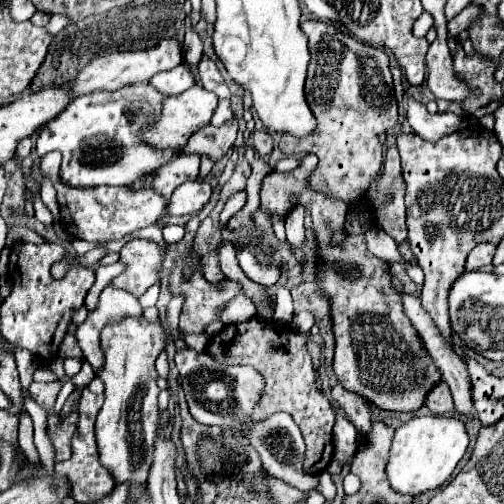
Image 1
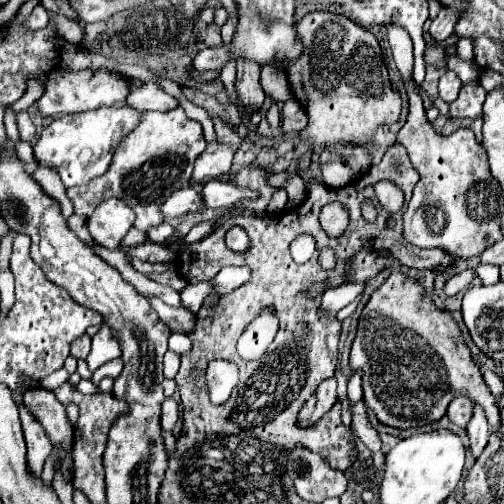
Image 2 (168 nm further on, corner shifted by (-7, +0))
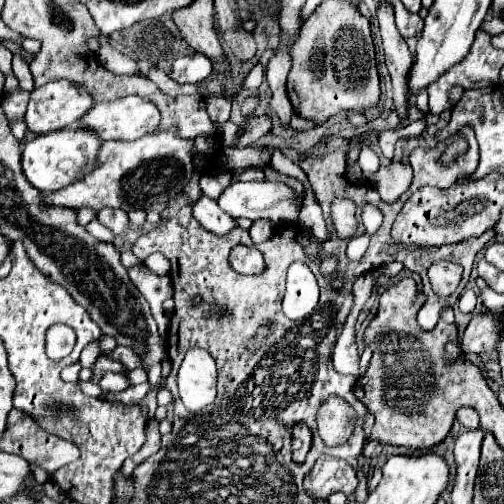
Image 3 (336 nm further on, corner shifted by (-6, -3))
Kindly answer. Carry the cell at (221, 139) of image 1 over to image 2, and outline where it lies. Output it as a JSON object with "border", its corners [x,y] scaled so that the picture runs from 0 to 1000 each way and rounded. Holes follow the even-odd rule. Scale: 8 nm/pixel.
{"border":[[[484,113],[472,117],[468,185],[480,204],[504,208],[504,212],[516,212],[528,192],[516,173],[516,133],[504,121],[484,121]]]}

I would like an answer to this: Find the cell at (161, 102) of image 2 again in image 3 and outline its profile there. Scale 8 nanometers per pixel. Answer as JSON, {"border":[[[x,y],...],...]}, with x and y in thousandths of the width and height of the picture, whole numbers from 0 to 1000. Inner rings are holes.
{"border":[[[248,190],[224,202],[185,206],[161,250],[188,254],[200,278],[268,278],[315,250],[319,222],[300,198]]]}

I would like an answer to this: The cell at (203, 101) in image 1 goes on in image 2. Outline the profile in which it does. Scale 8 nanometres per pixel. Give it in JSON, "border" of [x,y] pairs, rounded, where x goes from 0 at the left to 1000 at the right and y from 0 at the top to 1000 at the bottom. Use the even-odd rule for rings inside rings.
{"border":[[[349,212],[333,224],[286,224],[278,248],[238,280],[226,300],[222,327],[214,339],[175,367],[135,375],[135,391],[147,399],[147,423],[171,427],[190,415],[214,391],[238,391],[266,423],[270,423],[270,450],[278,458],[294,458],[294,450],[313,446],[325,438],[317,423],[317,407],[365,367],[377,363],[381,335],[389,312],[409,296],[401,248],[373,236],[361,212]]]}

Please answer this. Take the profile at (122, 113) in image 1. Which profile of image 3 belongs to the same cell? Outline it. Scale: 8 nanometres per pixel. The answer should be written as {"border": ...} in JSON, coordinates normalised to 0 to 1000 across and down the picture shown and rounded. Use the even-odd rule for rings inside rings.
{"border":[[[125,254],[125,258],[105,258],[93,266],[73,270],[69,278],[54,282],[42,306],[42,325],[54,357],[85,377],[89,385],[121,377],[149,357],[161,357],[188,325],[196,313],[196,294],[200,294],[200,274],[188,258],[181,254]]]}

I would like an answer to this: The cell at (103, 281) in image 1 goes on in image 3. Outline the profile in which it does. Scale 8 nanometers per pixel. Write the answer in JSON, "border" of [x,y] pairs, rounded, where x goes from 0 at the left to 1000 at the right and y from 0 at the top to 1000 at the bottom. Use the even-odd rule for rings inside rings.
{"border":[[[232,687],[220,698],[212,698],[212,706],[220,714],[236,714],[252,734],[264,734],[276,726],[276,714],[268,714],[268,698],[260,698],[260,690],[252,687]]]}

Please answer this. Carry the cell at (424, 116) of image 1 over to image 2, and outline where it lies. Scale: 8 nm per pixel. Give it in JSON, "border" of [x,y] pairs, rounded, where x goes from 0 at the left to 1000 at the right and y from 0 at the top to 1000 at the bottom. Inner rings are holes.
{"border":[[[786,50],[766,54],[766,73],[778,97],[778,113],[786,121],[790,141],[798,145],[802,157],[817,153],[817,133],[821,133],[821,105],[817,105],[817,77],[810,73],[806,58],[794,58]]]}

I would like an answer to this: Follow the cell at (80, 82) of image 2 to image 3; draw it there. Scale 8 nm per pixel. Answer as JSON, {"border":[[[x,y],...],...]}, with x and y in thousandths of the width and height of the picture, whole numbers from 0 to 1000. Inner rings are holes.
{"border":[[[109,159],[109,163],[85,167],[62,183],[50,242],[65,266],[93,266],[101,258],[121,258],[133,250],[153,254],[153,246],[181,218],[181,210],[185,210],[185,190],[173,183],[173,175],[165,167],[149,167],[141,159]]]}

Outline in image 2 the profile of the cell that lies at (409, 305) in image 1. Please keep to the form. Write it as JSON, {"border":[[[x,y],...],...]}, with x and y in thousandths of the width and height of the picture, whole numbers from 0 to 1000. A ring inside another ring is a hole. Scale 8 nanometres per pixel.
{"border":[[[952,804],[940,808],[940,823],[937,823],[937,835],[925,847],[925,859],[933,867],[933,899],[937,899],[940,911],[948,911],[952,899],[960,895],[964,879],[968,879],[968,867],[972,867],[972,843],[968,843],[964,823],[952,812]]]}

